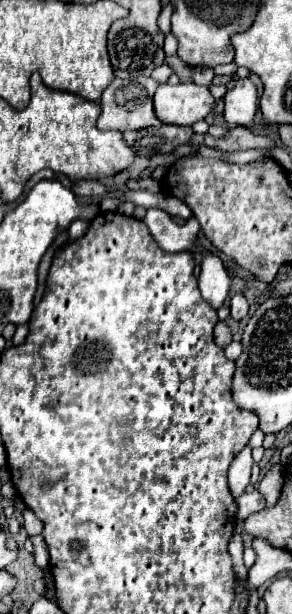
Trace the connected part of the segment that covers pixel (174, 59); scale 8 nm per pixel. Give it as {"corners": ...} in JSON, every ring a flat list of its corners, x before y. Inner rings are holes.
{"corners":[[174,54,174,56,166,56,166,64,180,76,182,82,190,82,190,80,192,80,192,78,190,78,190,66,184,64,176,54]]}

